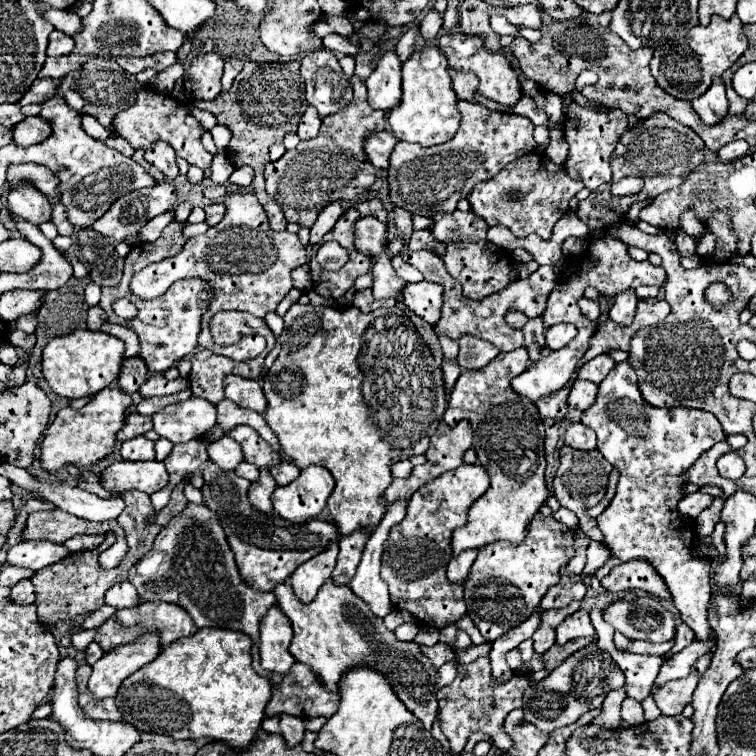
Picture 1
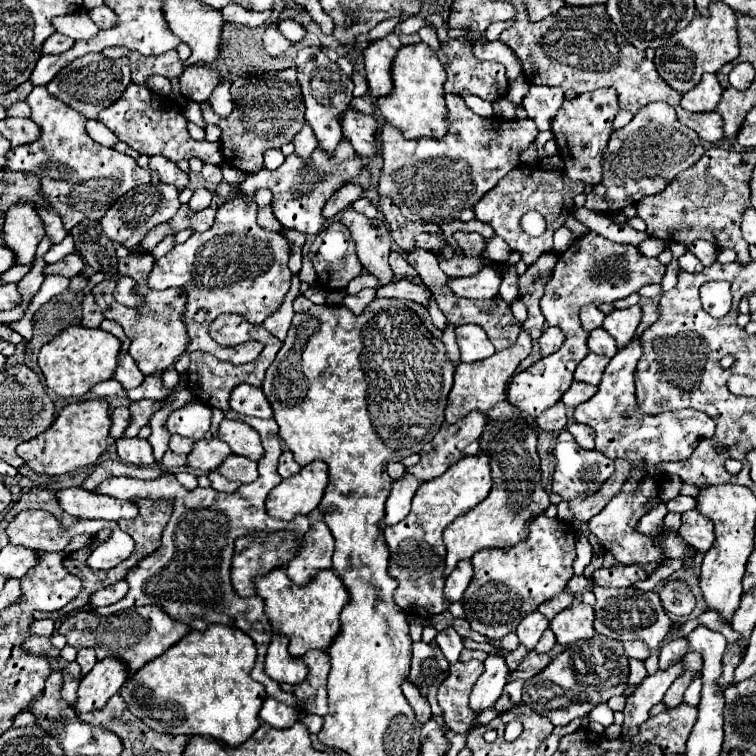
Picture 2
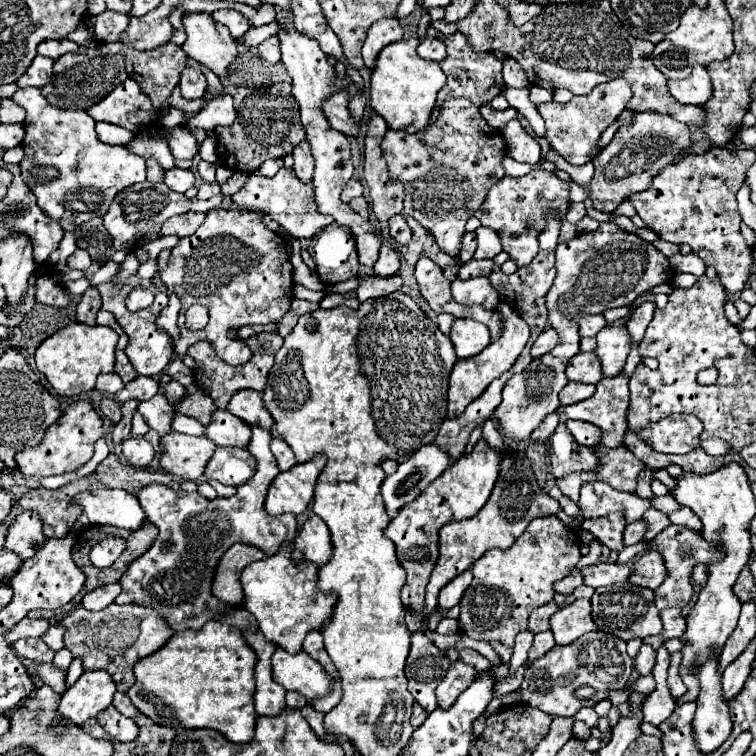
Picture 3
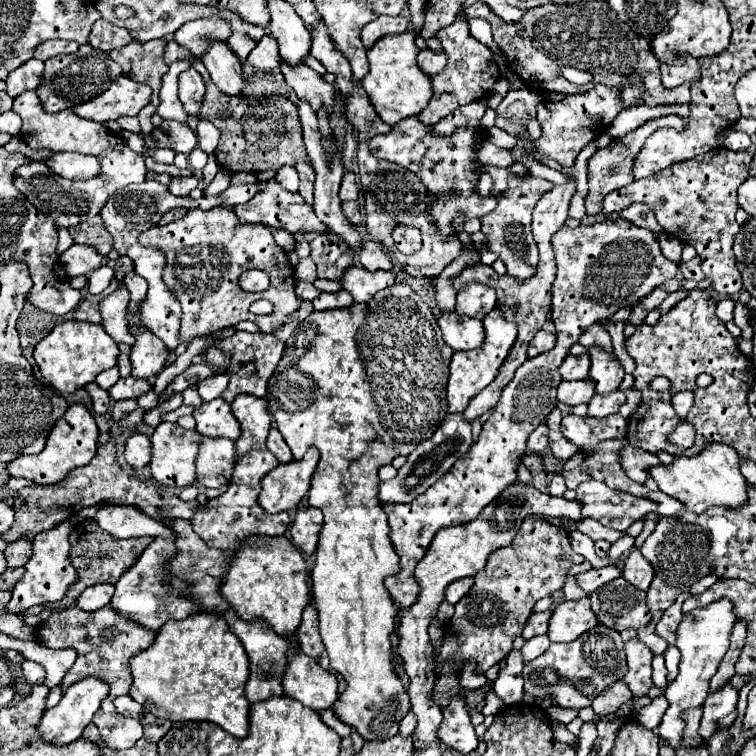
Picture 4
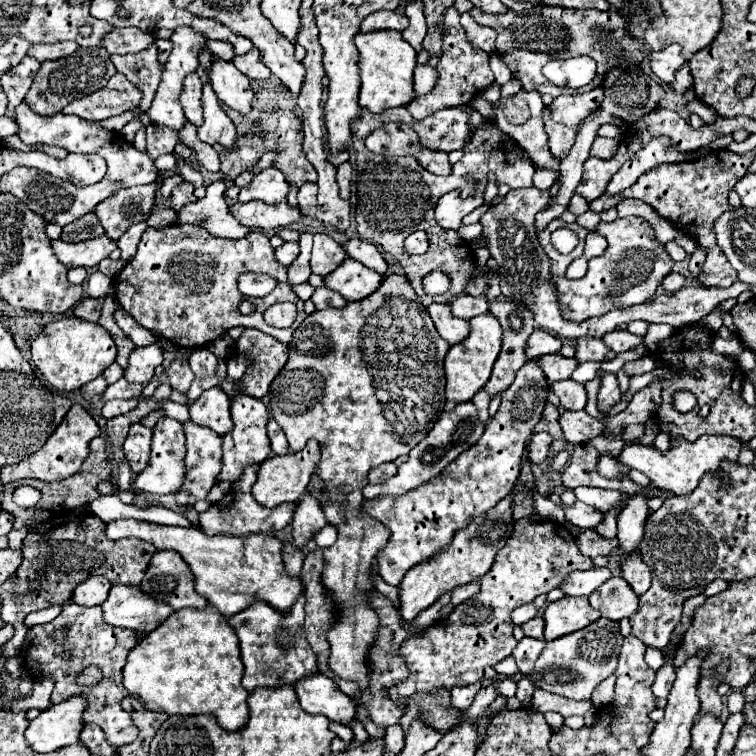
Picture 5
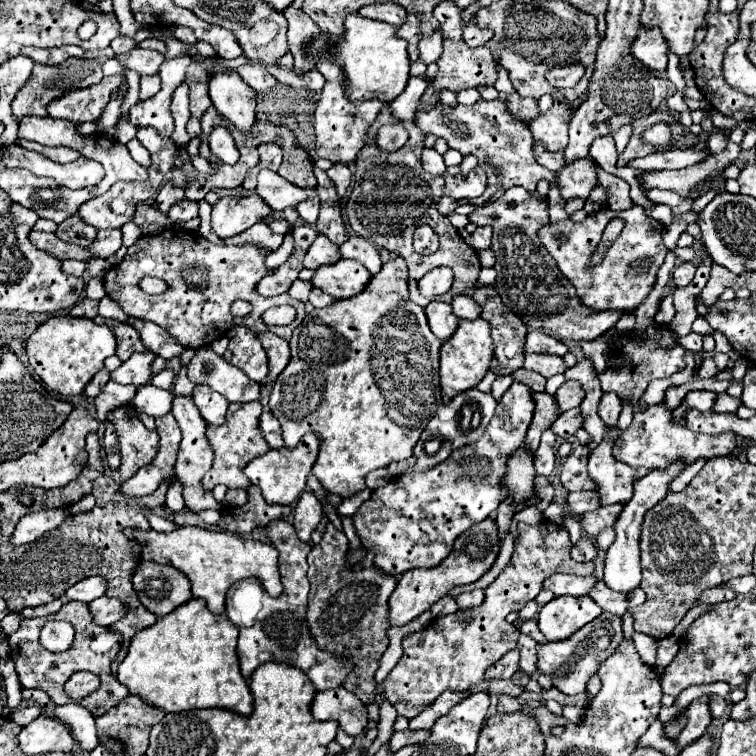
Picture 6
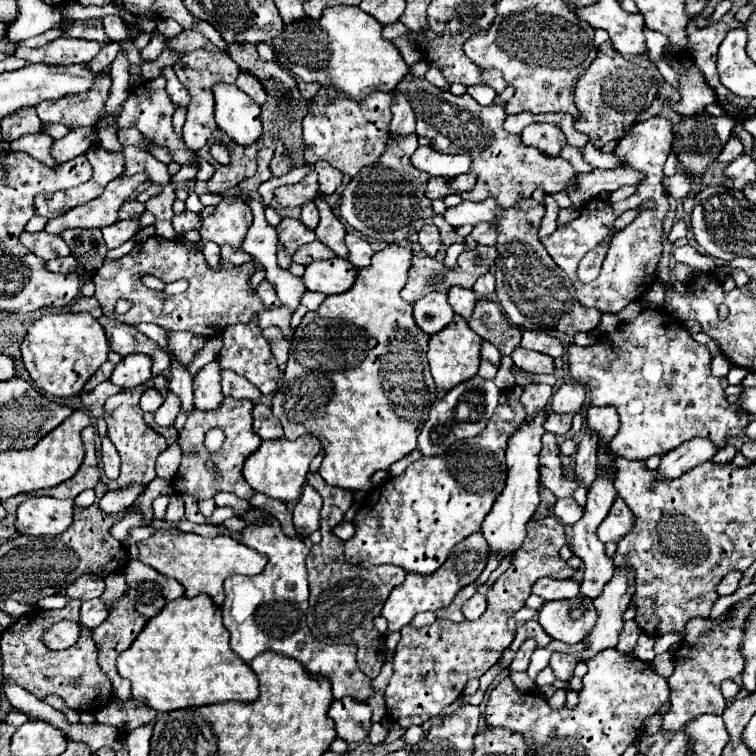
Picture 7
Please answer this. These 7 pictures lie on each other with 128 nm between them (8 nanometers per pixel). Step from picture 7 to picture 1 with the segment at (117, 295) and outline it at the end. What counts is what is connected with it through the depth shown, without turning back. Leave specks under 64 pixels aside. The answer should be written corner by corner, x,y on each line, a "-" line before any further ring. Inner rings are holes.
232,194
232,196
226,196
224,200
228,212
226,216
222,218
222,222
218,222
216,226
212,226
206,234
202,236
194,236
188,240
188,244
184,246
184,250
168,260
162,260
162,262
156,262
156,264
150,264
146,268
142,268
140,272
136,272
130,280
130,290
132,294
136,294
138,298
142,300
148,300
148,298
158,298
162,296
168,286
176,280
182,280
182,278
202,278
202,280
208,280
212,286
214,286
214,300
210,304
210,310
204,314
204,320
202,320
202,334
198,338
198,348
208,348
212,352
220,352
236,362
244,362
244,360
252,360
256,358
262,350
266,347
266,340
255,339
253,336
245,337
232,344
232,346
218,346
214,344
214,338
212,338
212,332
210,332
210,320
216,312
222,312
222,310
242,310
242,312
250,312
258,318
264,318
268,312
274,312
276,306
280,304
280,300
292,290
292,270
306,264
306,248
304,244
300,242
298,234
290,234
288,230
282,230
282,232
276,232
270,228
268,224
268,216
262,208
262,204
258,202
258,198
254,194

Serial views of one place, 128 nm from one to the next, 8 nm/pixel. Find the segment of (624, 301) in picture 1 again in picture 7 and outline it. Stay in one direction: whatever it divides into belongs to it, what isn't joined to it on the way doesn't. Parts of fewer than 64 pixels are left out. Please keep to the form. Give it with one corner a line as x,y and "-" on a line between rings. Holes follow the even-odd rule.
590,406
588,408
588,426
592,428
592,432
596,432
600,436
600,440
608,440
612,436
616,436
618,432
618,412
614,406

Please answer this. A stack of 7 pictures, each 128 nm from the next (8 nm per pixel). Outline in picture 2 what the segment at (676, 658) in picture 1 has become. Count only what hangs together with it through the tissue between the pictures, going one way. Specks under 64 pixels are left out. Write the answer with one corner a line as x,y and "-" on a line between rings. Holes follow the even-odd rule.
676,662
672,664
668,670
658,670
656,674
648,676
640,686
638,690
628,696
628,702
626,702
626,708
624,708
624,726
622,726
622,736
628,738
628,736
634,736
640,728
640,724
644,720
648,720
648,710
662,702
666,690
670,688
670,684
684,672
684,664
682,662

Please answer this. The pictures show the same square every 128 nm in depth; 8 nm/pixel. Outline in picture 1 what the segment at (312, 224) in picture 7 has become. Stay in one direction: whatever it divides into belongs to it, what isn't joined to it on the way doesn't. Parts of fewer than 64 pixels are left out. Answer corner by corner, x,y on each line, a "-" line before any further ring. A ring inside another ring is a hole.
308,106
308,110
304,112
304,116
302,116
300,124
298,124
298,136
300,136
300,140
314,138
318,134
318,130
320,130
320,124
322,124
322,120
320,120
318,110
314,106

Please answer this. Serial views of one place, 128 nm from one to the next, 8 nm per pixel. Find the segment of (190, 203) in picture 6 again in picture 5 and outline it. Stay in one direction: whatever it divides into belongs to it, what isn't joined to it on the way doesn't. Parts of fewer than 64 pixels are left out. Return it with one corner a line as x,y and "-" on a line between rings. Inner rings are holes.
182,182
178,184
174,190
172,190
172,196
170,196
170,204
172,208
180,210
184,204
190,204
190,200
194,200
194,186
190,182

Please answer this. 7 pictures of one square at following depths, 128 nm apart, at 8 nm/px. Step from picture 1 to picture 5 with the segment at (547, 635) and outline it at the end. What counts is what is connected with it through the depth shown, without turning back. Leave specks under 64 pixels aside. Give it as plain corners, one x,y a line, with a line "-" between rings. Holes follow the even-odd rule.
522,638
518,642
518,646
514,648
512,656
514,656
520,672
524,672
524,674
532,672
534,662
538,660
540,652
544,650
544,646
546,646
546,642
544,640
536,640
536,638

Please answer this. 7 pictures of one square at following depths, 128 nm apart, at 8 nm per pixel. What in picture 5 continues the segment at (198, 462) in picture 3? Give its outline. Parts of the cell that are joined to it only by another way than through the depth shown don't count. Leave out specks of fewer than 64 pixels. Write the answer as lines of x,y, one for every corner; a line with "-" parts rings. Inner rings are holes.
160,418
158,424
154,426
154,436
152,436
152,454
148,466
138,474
134,486
136,490
144,494
170,494
178,492
180,486
184,484
186,468
184,468
184,458
186,458
186,434
180,422
172,418

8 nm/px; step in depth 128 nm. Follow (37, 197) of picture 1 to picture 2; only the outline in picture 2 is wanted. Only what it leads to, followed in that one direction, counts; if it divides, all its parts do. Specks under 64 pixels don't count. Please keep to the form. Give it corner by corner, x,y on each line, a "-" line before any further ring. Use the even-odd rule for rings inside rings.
20,200
10,206
4,216
4,242
14,250
18,264
34,260
36,246
44,234
44,222
32,202

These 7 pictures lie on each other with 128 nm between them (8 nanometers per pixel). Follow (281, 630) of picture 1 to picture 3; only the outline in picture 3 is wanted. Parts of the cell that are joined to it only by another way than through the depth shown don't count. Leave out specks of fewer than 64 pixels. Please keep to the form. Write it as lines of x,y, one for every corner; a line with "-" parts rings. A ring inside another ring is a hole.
280,646
272,654
272,678
286,690
300,692
306,700
328,696
332,684
324,668
306,652
288,654

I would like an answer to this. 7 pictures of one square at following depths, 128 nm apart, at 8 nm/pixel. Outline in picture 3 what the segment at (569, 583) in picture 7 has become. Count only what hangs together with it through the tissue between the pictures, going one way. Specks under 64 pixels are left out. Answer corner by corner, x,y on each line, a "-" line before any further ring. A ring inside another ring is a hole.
594,564
588,568
582,568
584,584
592,588
600,586
612,586
616,582
626,582
634,570
628,564

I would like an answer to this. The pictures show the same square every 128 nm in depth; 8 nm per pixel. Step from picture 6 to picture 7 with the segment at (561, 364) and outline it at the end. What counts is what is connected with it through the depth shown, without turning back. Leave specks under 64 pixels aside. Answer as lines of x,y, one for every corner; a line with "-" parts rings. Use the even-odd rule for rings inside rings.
518,348
512,354
512,360
518,368
532,372
532,374
554,374
554,358
552,356
544,356
540,352
528,352
524,348

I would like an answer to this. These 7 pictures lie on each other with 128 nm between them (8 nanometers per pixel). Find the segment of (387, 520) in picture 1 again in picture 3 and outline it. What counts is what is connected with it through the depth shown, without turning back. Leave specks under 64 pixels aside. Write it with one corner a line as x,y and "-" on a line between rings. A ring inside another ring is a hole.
428,444
412,454
408,462
402,462
394,474
382,484
382,498
388,516
394,518
402,506
412,502
428,484
432,484
446,468
450,458
446,452

